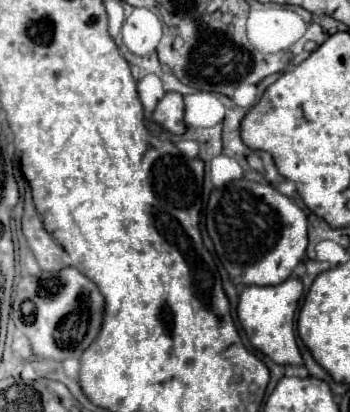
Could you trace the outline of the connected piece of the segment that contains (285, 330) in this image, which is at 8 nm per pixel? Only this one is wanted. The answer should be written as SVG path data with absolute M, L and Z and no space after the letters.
M290 277L284 283L270 285L270 287L248 285L240 293L238 319L252 347L268 355L278 365L302 365L302 357L296 347L296 337L294 337L294 311L298 307L300 297L302 297L302 283L296 277Z

